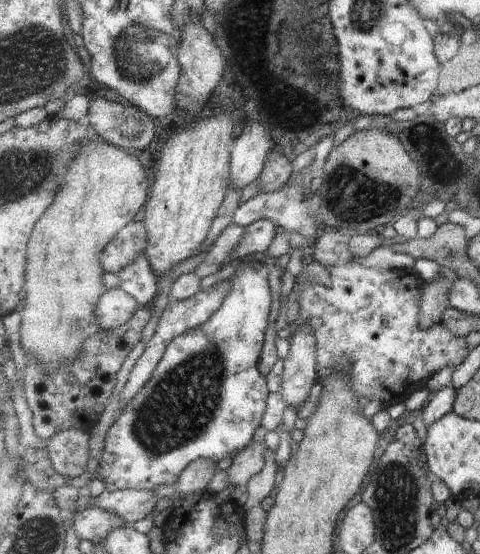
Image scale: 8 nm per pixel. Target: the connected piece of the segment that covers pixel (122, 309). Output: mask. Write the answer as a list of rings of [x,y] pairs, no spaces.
[[[109,288],[97,305],[99,323],[104,330],[113,330],[127,324],[140,304],[126,290]]]

